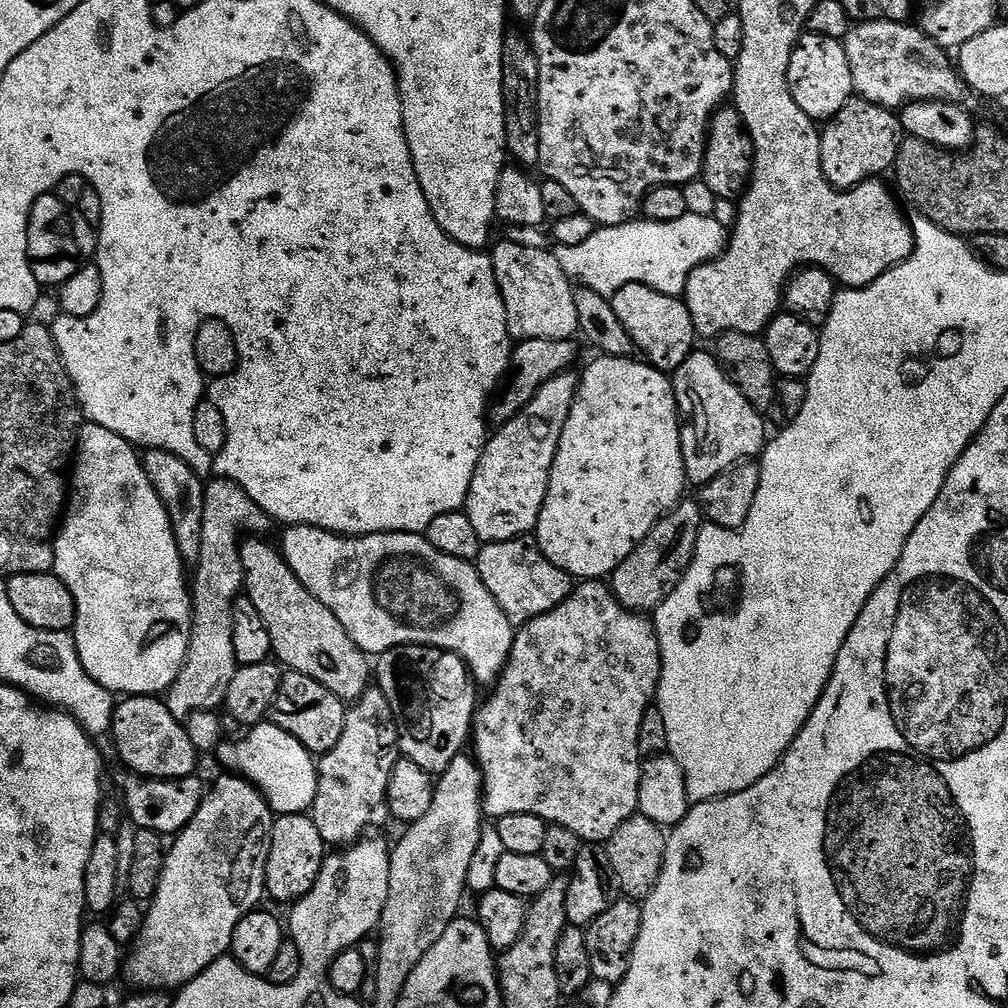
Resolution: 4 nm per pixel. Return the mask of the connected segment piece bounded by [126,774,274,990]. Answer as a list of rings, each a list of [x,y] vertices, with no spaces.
[[[237,774],[222,776],[213,788],[211,785],[207,789],[194,818],[167,849],[160,885],[147,905],[144,928],[126,960],[126,976],[137,984],[137,989],[179,990],[198,978],[198,974],[205,972],[214,961],[229,955],[238,922],[259,905],[256,903],[260,899],[265,899],[273,810],[251,781]]]

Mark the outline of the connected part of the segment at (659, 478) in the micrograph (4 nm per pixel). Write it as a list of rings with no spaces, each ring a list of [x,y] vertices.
[[[603,354],[595,357],[597,360],[578,376],[574,406],[570,406],[570,418],[566,418],[566,426],[562,430],[560,449],[556,452],[554,466],[550,474],[550,482],[546,490],[546,502],[540,511],[540,521],[536,523],[534,543],[555,568],[560,568],[577,581],[604,580],[611,577],[613,570],[642,543],[650,534],[650,530],[661,520],[666,513],[672,511],[685,495],[684,484],[689,483],[688,475],[684,469],[682,458],[682,442],[680,441],[680,410],[676,406],[676,392],[672,388],[669,373],[660,372],[651,364],[640,358],[627,356],[606,356]]]

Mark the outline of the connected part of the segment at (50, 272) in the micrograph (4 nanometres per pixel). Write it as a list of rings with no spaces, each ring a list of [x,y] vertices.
[[[55,194],[39,196],[34,202],[28,222],[28,258],[41,286],[65,284],[95,257],[98,232],[82,213],[63,204]]]

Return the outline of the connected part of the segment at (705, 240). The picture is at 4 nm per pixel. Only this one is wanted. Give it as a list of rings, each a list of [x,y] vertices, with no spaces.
[[[686,215],[674,222],[637,218],[629,220],[627,224],[597,227],[596,232],[586,238],[586,242],[578,242],[578,246],[557,247],[554,255],[569,280],[609,298],[627,284],[645,284],[667,296],[683,297],[684,287],[694,269],[716,259],[726,247],[726,228],[718,221],[716,216]]]

